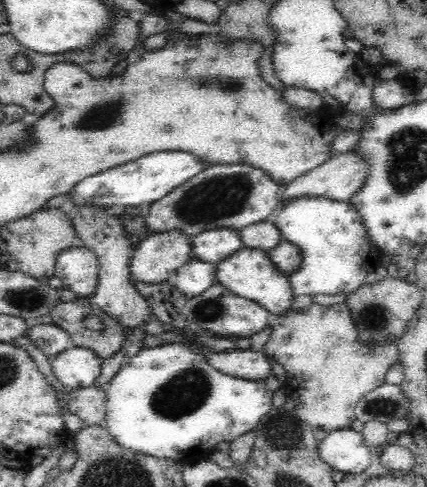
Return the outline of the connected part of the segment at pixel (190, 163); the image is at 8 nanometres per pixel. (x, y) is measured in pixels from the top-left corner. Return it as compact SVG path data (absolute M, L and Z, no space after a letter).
M180 149L146 153L135 160L114 165L105 171L98 172L97 175L90 175L81 180L68 191L67 205L92 203L110 209L115 205L123 205L125 208L153 205L163 199L171 189L179 187L209 167L207 161L199 161L199 159L203 158L199 158L195 153L185 153Z

